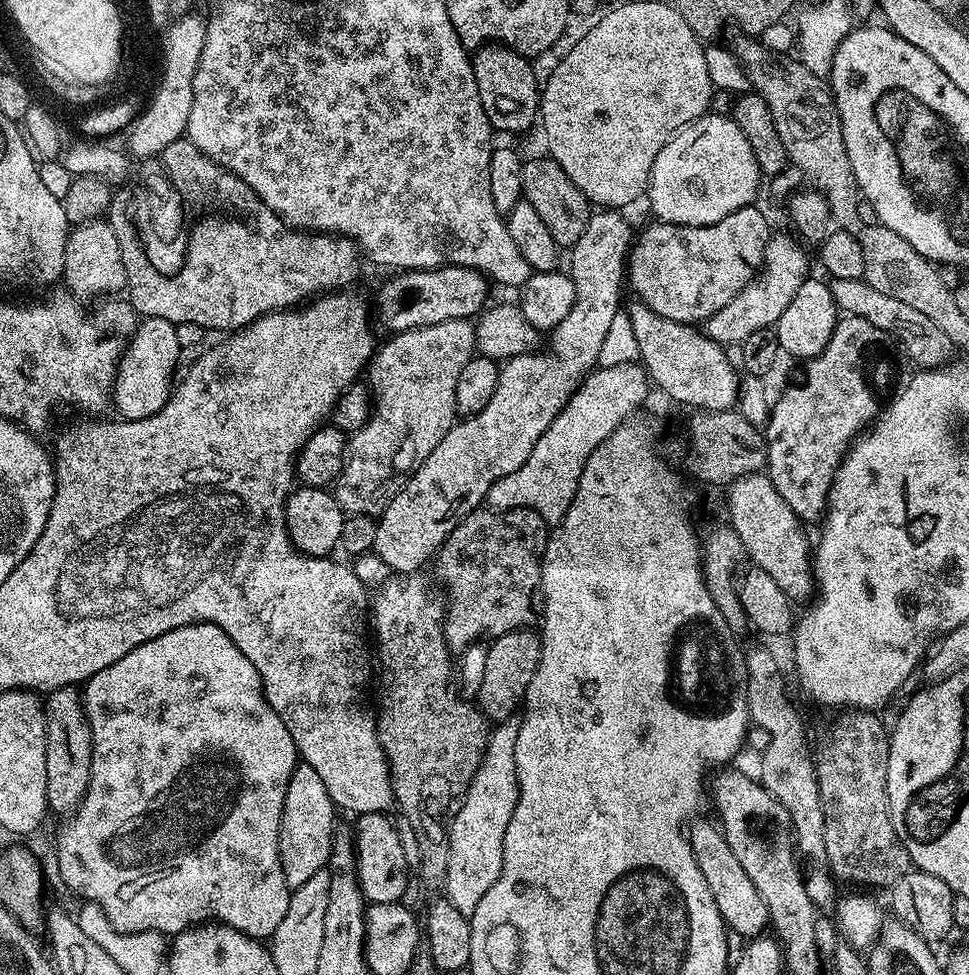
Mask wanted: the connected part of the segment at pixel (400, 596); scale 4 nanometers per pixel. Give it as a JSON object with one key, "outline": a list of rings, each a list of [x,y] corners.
{"outline":[[[393,574],[388,577],[386,583],[381,584],[379,588],[375,589],[374,595],[370,600],[370,628],[376,631],[376,640],[374,636],[374,652],[380,655],[380,712],[378,711],[378,715],[376,716],[376,733],[378,734],[378,738],[380,739],[380,745],[382,746],[382,750],[384,751],[384,756],[388,760],[388,773],[392,776],[392,794],[394,797],[395,807],[398,809],[401,808],[404,811],[404,816],[408,819],[408,824],[412,827],[412,836],[416,839],[416,856],[414,852],[414,860],[420,863],[420,871],[418,871],[418,877],[423,887],[425,889],[430,890],[430,888],[440,888],[443,889],[445,887],[446,881],[448,879],[448,863],[450,862],[450,842],[448,841],[448,825],[450,823],[450,812],[447,812],[446,809],[443,808],[440,804],[445,804],[449,810],[455,809],[457,805],[459,805],[460,801],[464,799],[464,795],[466,794],[466,790],[470,786],[470,782],[474,778],[474,774],[478,770],[478,766],[482,762],[482,758],[484,757],[484,748],[488,744],[488,735],[490,733],[490,721],[489,719],[480,711],[475,703],[470,699],[463,700],[462,697],[456,693],[456,688],[452,685],[452,659],[454,659],[453,653],[450,651],[448,643],[444,640],[444,609],[446,607],[445,601],[436,594],[435,590],[432,589],[433,581],[429,579],[427,580],[424,577],[424,574]]]}

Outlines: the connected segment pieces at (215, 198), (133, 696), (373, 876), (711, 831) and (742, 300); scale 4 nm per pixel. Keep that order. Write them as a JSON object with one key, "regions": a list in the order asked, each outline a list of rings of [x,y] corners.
{"regions":[[[[187,138],[170,142],[167,162],[185,201],[192,208],[200,208],[204,215],[197,218],[196,225],[191,225],[184,264],[179,272],[168,275],[155,268],[152,259],[147,256],[145,241],[140,241],[120,198],[113,199],[106,213],[107,222],[118,237],[118,246],[122,250],[122,266],[126,266],[126,299],[141,317],[150,320],[162,318],[175,325],[192,324],[205,330],[217,328],[220,334],[228,334],[253,324],[259,316],[268,312],[295,309],[317,294],[335,294],[355,282],[360,272],[362,250],[354,240],[336,239],[328,234],[305,234],[285,224],[278,214],[261,202],[250,186],[246,186],[246,182],[221,164],[214,163]]],[[[216,624],[178,626],[178,630],[142,642],[142,646],[130,650],[126,658],[118,658],[114,666],[98,670],[98,674],[83,685],[82,695],[92,727],[92,777],[84,800],[56,840],[56,868],[60,871],[61,882],[70,891],[77,892],[81,901],[102,906],[106,918],[110,918],[112,927],[119,932],[154,930],[175,934],[198,924],[219,922],[261,942],[271,938],[286,914],[290,895],[280,861],[280,823],[282,806],[286,802],[286,786],[296,769],[298,753],[294,738],[290,738],[290,730],[286,730],[286,722],[274,714],[270,702],[264,697],[254,662],[250,662],[250,658],[246,658],[246,654],[242,654],[242,650],[238,650],[238,646],[234,646]]],[[[361,812],[355,817],[356,876],[360,880],[360,889],[365,901],[374,904],[400,902],[410,877],[410,871],[408,871],[409,853],[408,856],[404,853],[400,832],[387,820],[388,818],[383,812]]],[[[696,818],[687,825],[688,845],[694,854],[694,862],[698,862],[698,870],[702,870],[702,878],[706,878],[706,886],[710,886],[710,894],[714,898],[714,906],[718,906],[718,914],[724,920],[725,929],[741,938],[755,938],[765,935],[769,927],[766,902],[762,902],[762,894],[754,890],[754,882],[750,882],[746,870],[734,858],[734,850],[726,842],[724,833],[715,823]]],[[[784,232],[778,233],[777,236],[776,233],[769,235],[764,267],[758,278],[753,279],[741,292],[734,294],[734,298],[730,298],[730,302],[726,302],[726,306],[722,306],[718,314],[703,321],[704,335],[722,345],[741,345],[746,338],[750,338],[750,334],[754,334],[754,330],[775,326],[778,318],[782,318],[782,310],[786,310],[786,306],[790,306],[794,299],[794,294],[798,294],[798,286],[802,286],[802,282],[810,276],[808,256],[803,248],[805,245],[795,235],[792,236],[787,236]]]]}

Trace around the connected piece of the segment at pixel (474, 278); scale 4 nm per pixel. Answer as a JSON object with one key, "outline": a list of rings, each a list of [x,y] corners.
{"outline":[[[444,264],[441,268],[400,270],[380,288],[374,312],[380,315],[388,334],[409,332],[412,328],[438,326],[438,322],[479,317],[489,303],[490,281],[476,268]]]}

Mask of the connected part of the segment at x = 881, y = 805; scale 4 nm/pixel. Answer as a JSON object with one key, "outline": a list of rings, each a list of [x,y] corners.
{"outline":[[[848,710],[836,720],[828,744],[818,748],[815,757],[816,777],[820,783],[820,797],[826,818],[826,858],[828,867],[837,881],[849,880],[852,884],[869,884],[872,888],[891,889],[902,874],[910,870],[908,852],[894,830],[894,822],[888,813],[888,742],[889,729],[872,710]]]}

